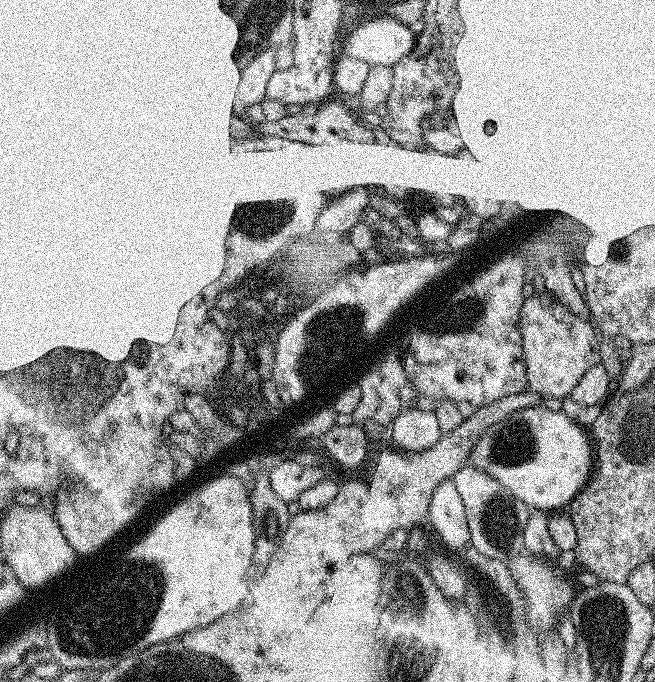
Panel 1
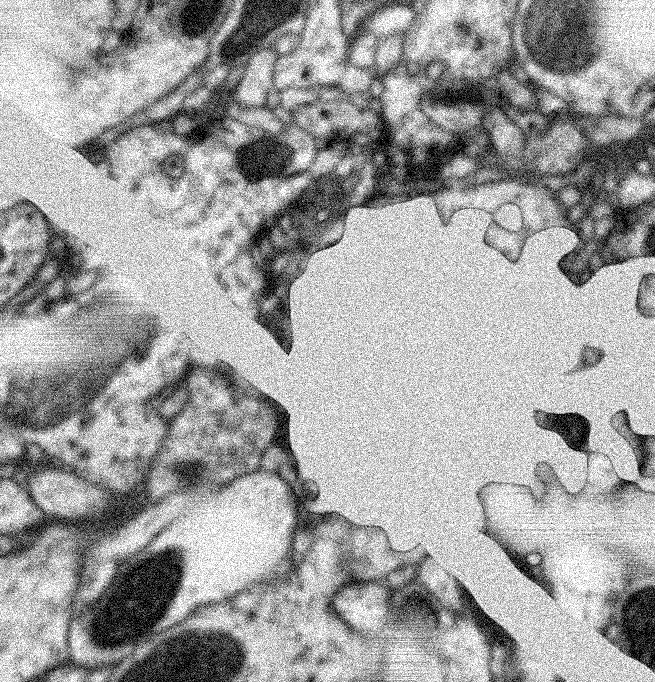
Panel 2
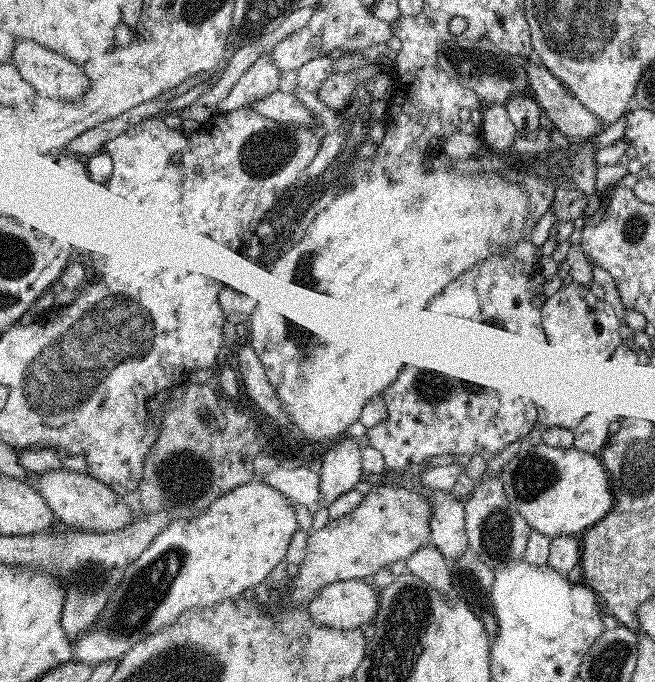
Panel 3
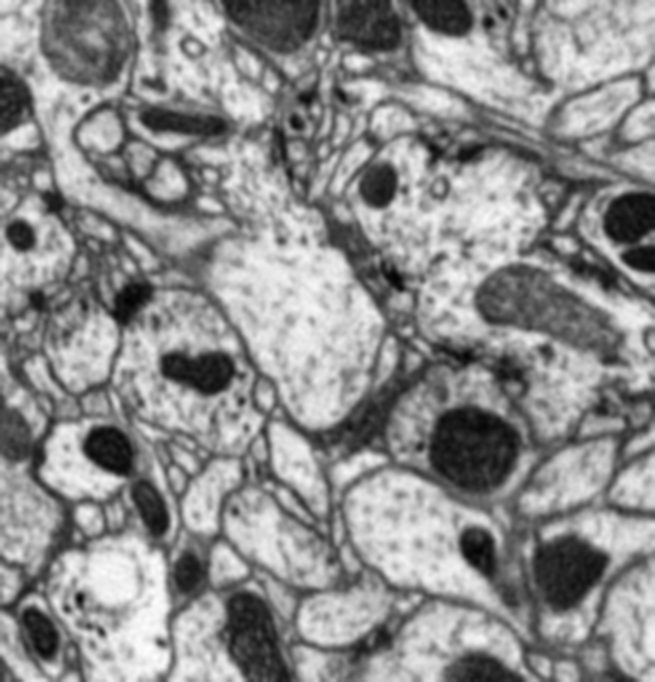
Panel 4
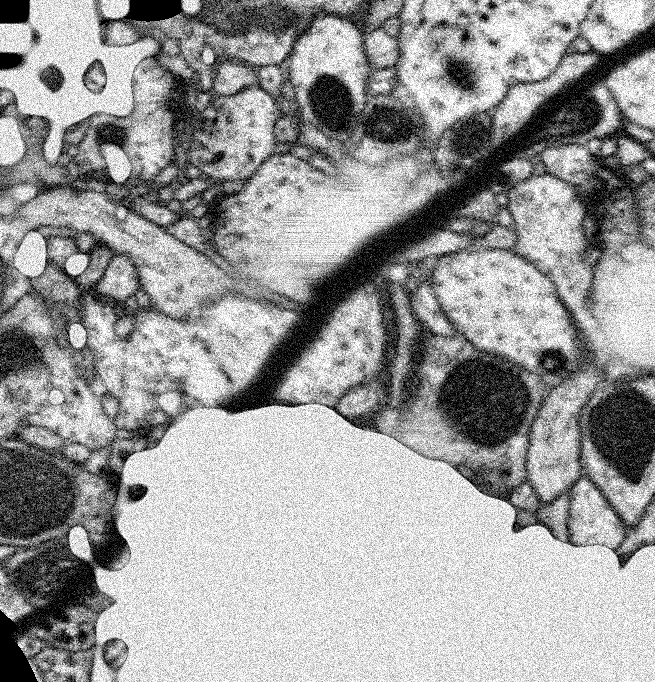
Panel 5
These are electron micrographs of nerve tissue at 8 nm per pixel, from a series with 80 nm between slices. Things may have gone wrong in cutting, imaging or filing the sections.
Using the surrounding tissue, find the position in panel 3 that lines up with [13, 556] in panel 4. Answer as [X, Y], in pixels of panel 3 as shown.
[641, 592]

